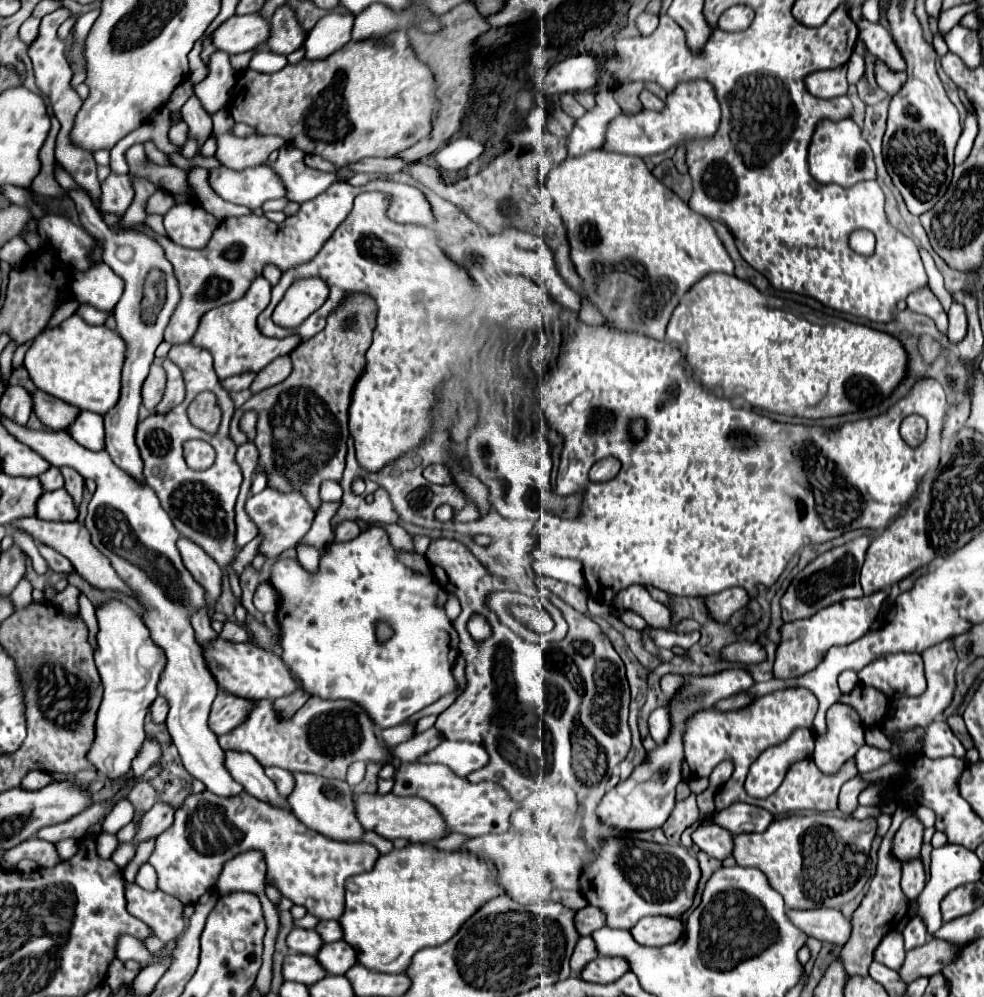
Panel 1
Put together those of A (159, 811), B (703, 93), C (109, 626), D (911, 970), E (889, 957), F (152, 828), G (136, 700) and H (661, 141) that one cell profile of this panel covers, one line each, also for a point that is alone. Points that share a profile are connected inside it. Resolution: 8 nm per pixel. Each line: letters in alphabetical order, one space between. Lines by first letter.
A F
B H
C G
D
E

